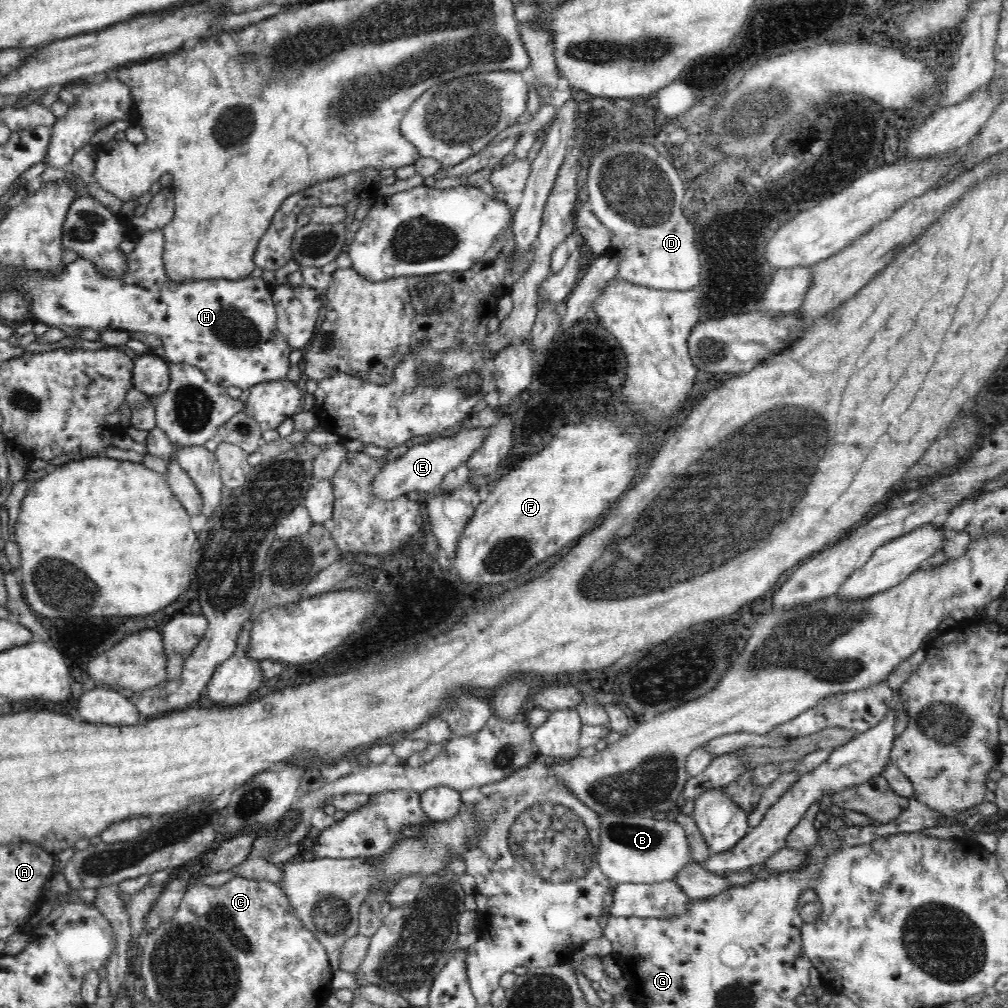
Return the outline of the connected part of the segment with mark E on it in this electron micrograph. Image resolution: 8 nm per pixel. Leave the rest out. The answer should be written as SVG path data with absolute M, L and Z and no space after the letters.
M472 428L462 430L452 438L436 438L419 441L408 452L394 462L387 462L387 466L378 473L372 482L372 496L382 500L394 500L402 495L410 495L414 490L419 490L424 496L431 494L446 474L458 469L465 464L482 442L489 438L489 428Z

